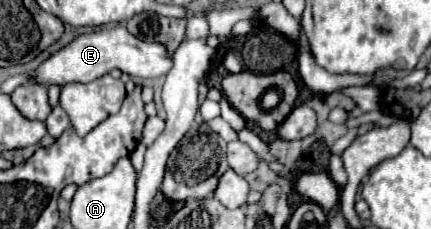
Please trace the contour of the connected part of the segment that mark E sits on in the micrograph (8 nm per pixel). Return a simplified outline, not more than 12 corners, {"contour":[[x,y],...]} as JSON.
{"contour":[[125,25],[75,37],[31,75],[37,85],[89,83],[113,69],[169,73],[171,57]]}

